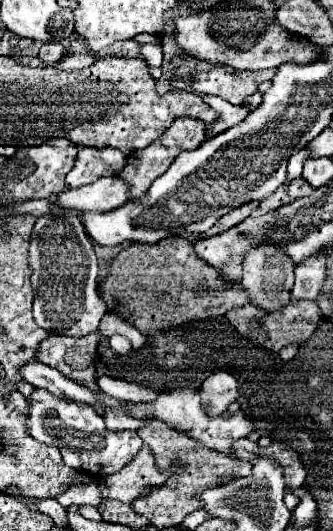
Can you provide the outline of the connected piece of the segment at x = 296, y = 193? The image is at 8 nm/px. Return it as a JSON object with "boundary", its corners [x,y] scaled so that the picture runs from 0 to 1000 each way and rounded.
{"boundary":[[[895,333],[895,337],[877,337],[877,341],[865,345],[859,360],[865,360],[865,367],[871,367],[877,375],[895,375],[895,371],[925,371],[943,356],[937,356],[907,333]]]}

